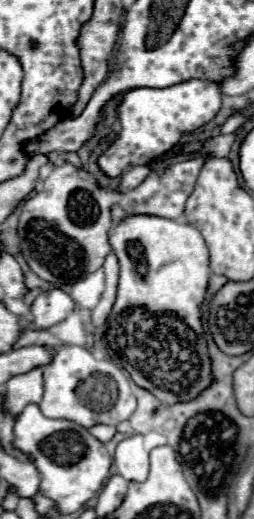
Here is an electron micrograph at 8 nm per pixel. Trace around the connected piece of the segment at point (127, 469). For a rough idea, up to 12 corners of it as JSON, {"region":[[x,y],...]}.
{"region":[[142,435],[118,443],[114,463],[128,481],[146,481],[150,453]]}

